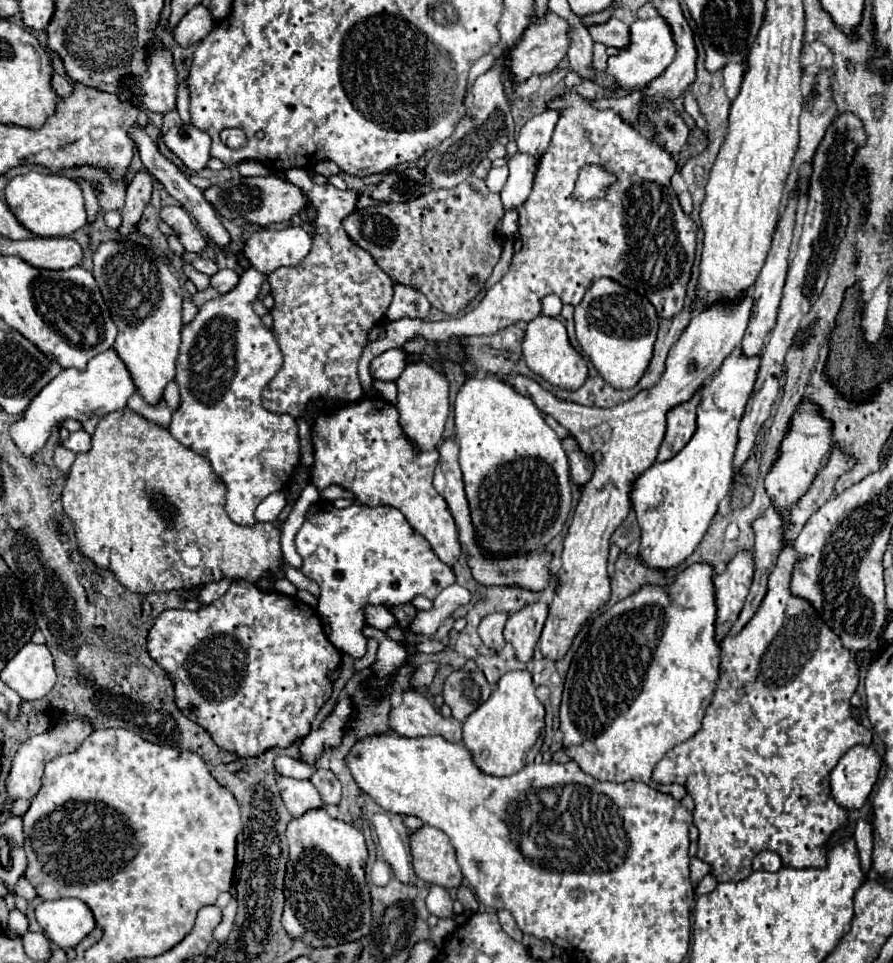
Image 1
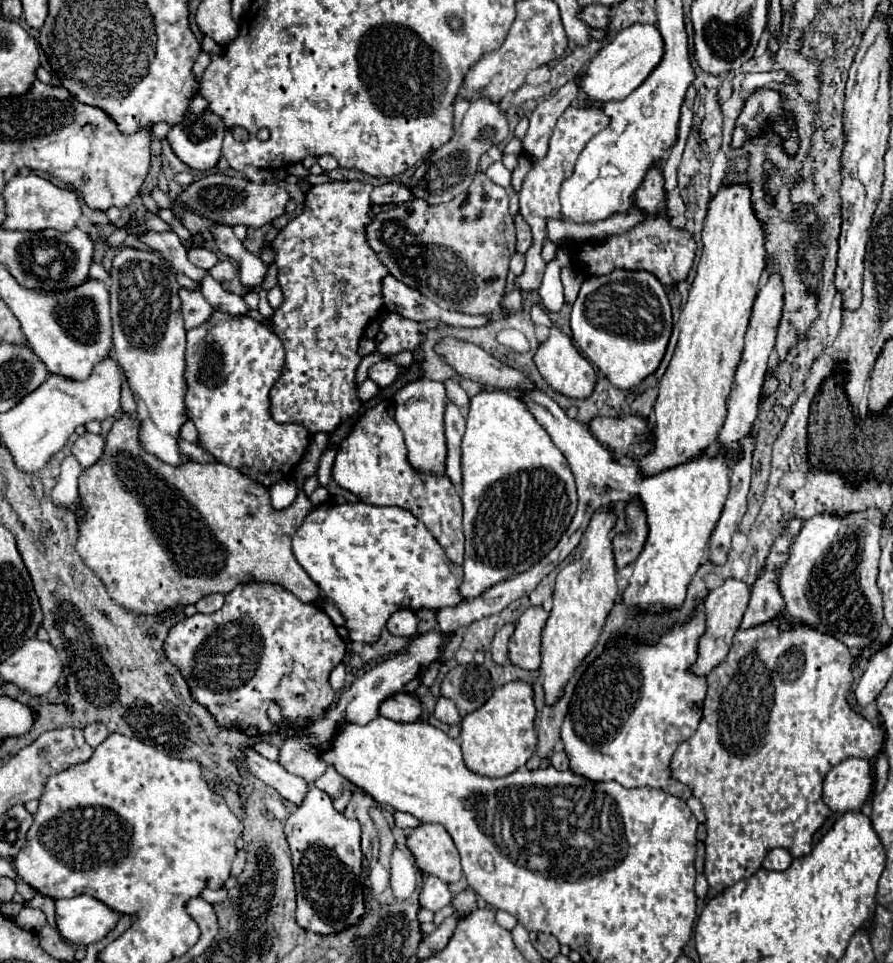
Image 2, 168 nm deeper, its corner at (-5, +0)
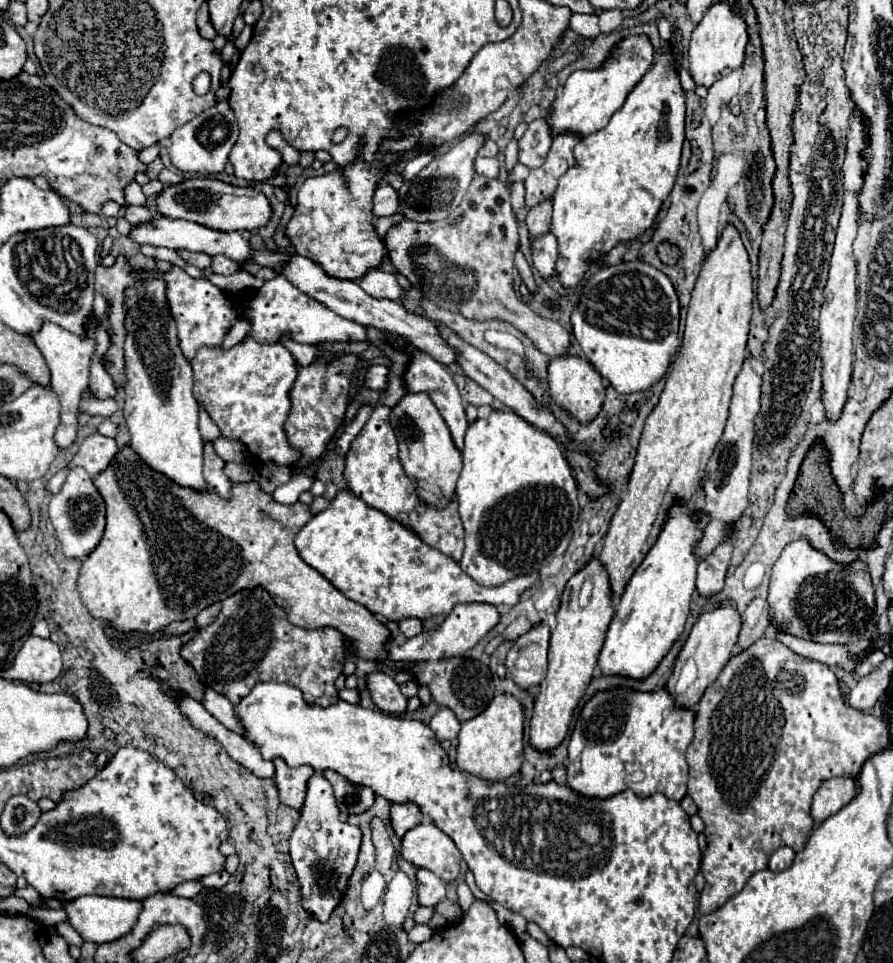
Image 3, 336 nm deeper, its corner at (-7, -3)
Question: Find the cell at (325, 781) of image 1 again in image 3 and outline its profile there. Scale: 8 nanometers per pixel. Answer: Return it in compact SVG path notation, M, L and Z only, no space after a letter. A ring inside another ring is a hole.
M325 770L323 774L331 782L331 786L333 786L337 808L343 810L345 814L361 814L361 812L365 812L373 804L375 794L373 794L371 788L357 786L357 784L349 782L347 778L343 778L335 770Z

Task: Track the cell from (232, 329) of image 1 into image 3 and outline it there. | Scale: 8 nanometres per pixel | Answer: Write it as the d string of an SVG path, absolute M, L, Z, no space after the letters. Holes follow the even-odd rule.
M245 336L233 348L203 346L191 360L195 378L195 400L205 408L209 418L219 426L221 436L241 442L251 454L251 466L263 468L265 462L293 466L301 458L301 450L287 442L283 424L289 412L289 390L297 376L295 358L287 348L277 344L261 344Z

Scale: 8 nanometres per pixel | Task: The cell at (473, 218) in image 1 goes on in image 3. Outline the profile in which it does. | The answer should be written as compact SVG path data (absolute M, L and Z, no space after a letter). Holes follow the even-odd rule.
M477 174L463 202L447 218L439 222L411 222L409 218L403 218L387 232L385 248L397 272L403 274L411 282L411 286L421 290L425 296L431 296L431 302L435 302L439 308L459 312L465 318L479 320L479 322L485 320L509 322L517 330L521 330L535 344L535 348L539 348L549 358L563 356L569 346L569 332L559 322L537 316L525 302L521 302L515 296L513 260L515 260L515 250L519 248L517 228L519 226L511 212L511 194L507 186L501 180Z

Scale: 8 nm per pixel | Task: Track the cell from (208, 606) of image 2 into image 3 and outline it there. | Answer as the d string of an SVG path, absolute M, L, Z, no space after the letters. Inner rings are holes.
M215 602L215 604L207 606L205 610L201 610L201 612L195 616L195 628L205 628L207 624L211 624L211 622L217 618L219 610L221 610L221 604L219 604L219 602Z

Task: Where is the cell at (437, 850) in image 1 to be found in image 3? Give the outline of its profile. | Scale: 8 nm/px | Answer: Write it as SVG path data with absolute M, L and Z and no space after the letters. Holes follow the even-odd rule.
M421 822L403 836L401 856L417 868L431 870L443 882L453 882L459 876L461 854L455 842L431 822Z

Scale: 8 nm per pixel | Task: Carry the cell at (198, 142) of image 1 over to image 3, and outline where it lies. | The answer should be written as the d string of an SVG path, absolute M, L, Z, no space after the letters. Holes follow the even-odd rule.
M227 100L215 104L213 108L201 112L197 118L189 120L181 128L177 128L171 134L171 148L169 156L171 162L181 170L181 172L201 172L201 174L217 174L225 168L229 150L237 142L239 136L239 126L235 120L233 110L229 108Z

